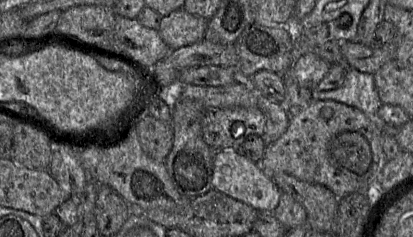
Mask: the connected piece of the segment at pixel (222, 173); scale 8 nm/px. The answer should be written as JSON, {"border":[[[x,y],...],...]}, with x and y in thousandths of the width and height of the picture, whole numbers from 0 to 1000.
{"border":[[[547,624],[528,637],[518,667],[513,743],[516,797],[584,848],[622,890],[661,895],[676,857],[680,802],[630,696],[596,667],[579,633]]]}

